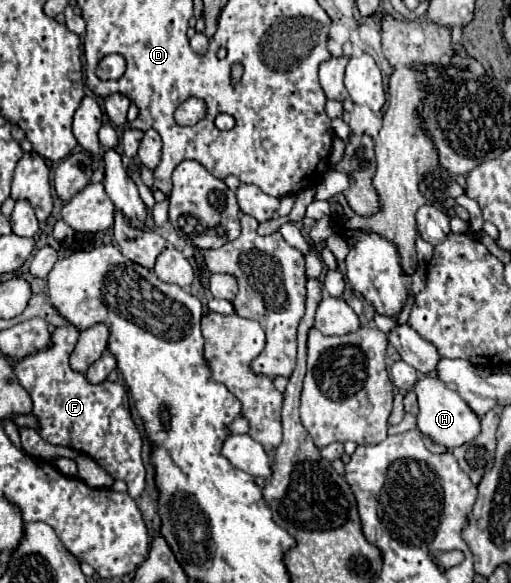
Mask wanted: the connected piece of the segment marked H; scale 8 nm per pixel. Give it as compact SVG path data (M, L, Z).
M426 375L414 385L414 391L418 395L418 429L426 435L430 435L436 443L446 445L448 449L456 449L464 443L470 443L480 433L480 417L468 407L468 403L452 389L448 389L436 375Z

